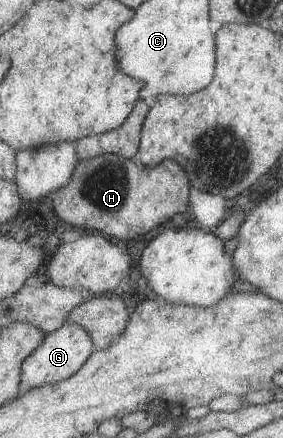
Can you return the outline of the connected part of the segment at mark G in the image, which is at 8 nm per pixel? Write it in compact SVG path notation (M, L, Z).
M65 322L57 330L44 335L42 344L23 360L20 382L29 388L61 382L75 374L94 350L95 347L85 330Z

